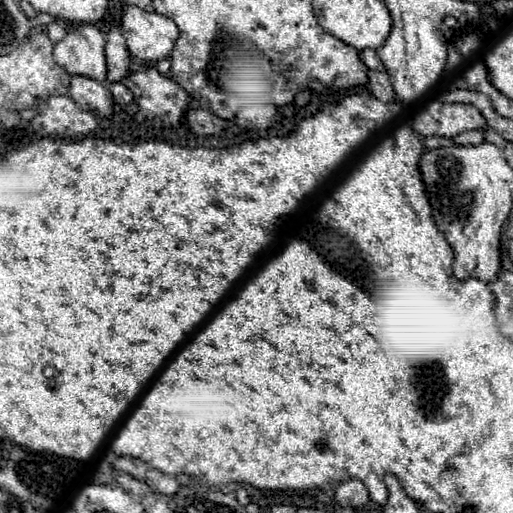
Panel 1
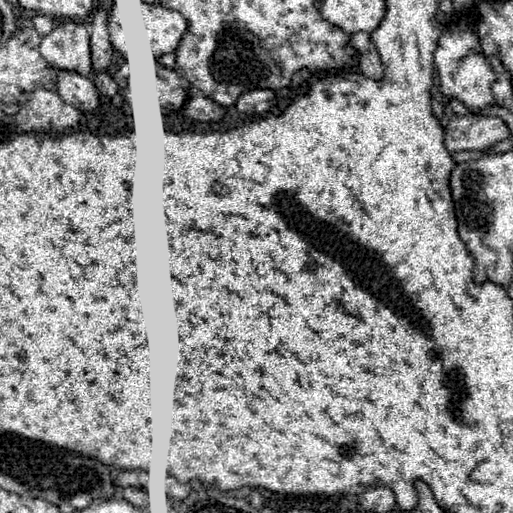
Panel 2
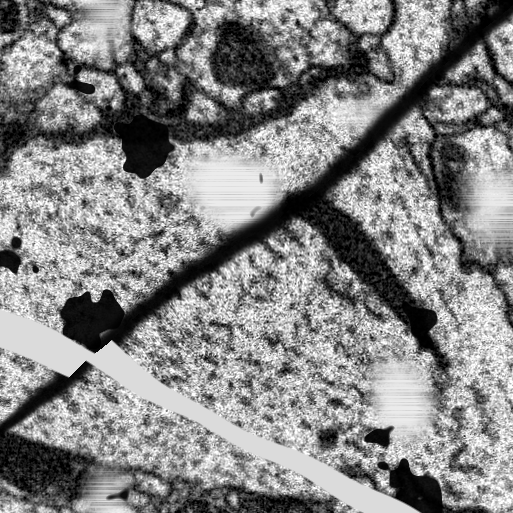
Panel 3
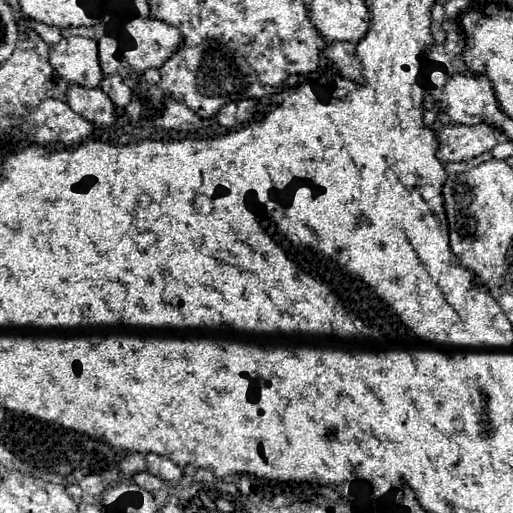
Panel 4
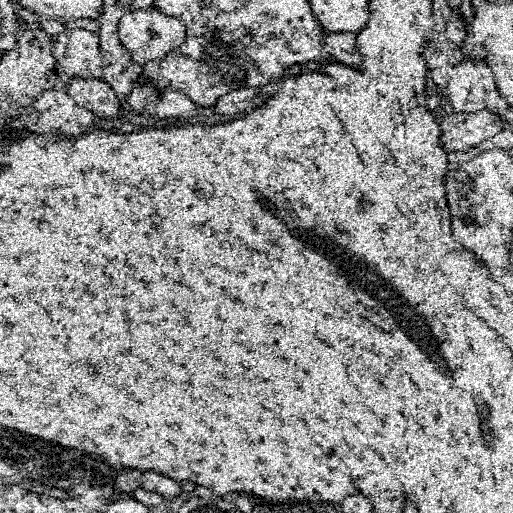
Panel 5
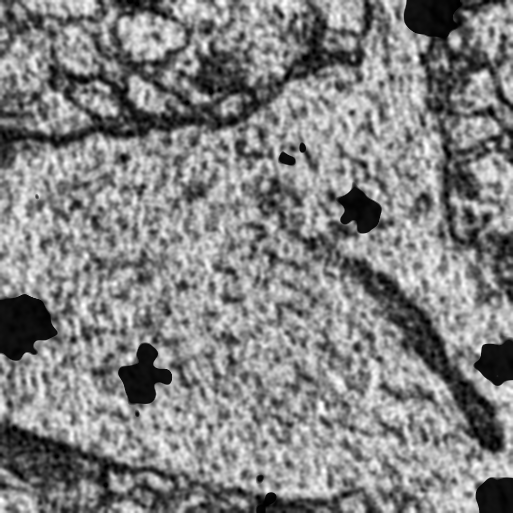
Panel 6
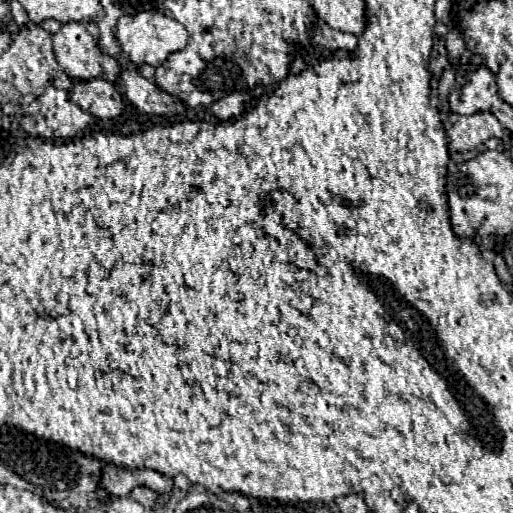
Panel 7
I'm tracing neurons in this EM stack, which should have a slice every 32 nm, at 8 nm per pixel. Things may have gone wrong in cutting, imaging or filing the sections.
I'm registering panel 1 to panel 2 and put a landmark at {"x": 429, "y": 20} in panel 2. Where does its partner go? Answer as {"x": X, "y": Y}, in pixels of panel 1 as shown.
{"x": 435, "y": 37}

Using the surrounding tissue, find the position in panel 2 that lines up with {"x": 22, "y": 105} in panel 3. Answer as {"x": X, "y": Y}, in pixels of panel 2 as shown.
{"x": 6, "y": 107}

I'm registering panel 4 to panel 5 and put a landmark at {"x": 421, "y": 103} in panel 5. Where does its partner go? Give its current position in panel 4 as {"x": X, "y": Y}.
{"x": 420, "y": 115}

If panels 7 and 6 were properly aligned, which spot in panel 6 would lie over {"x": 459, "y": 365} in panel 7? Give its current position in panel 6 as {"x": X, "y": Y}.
{"x": 459, "y": 365}

